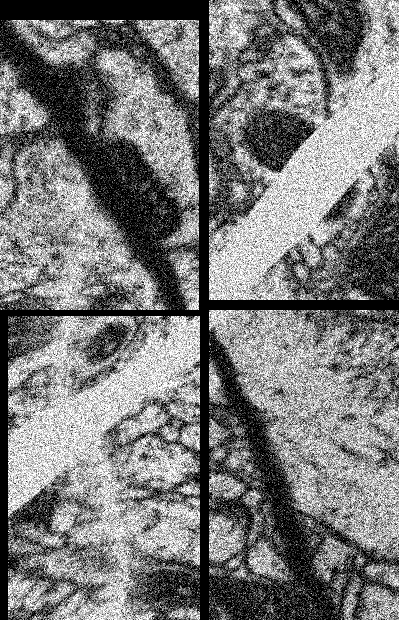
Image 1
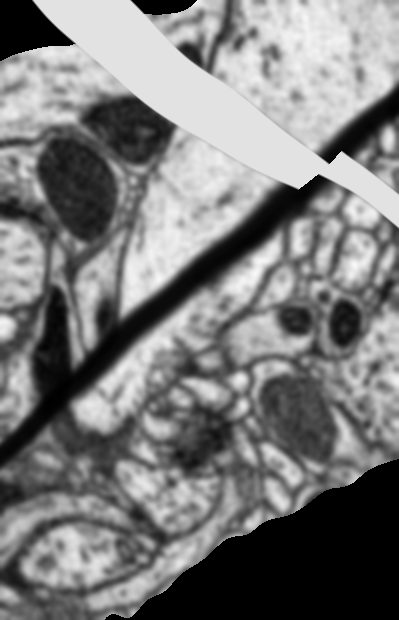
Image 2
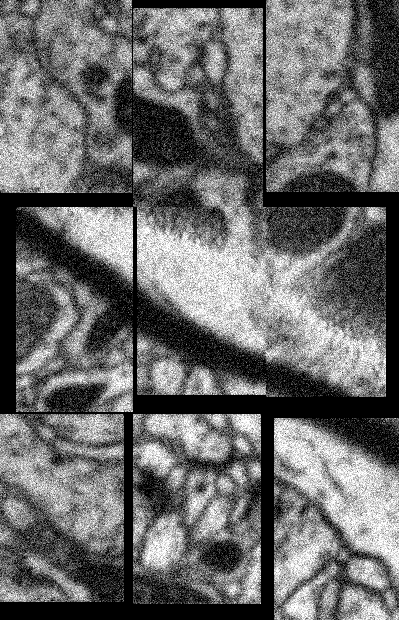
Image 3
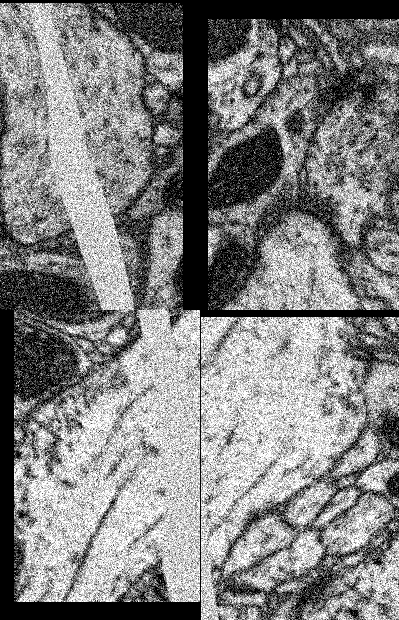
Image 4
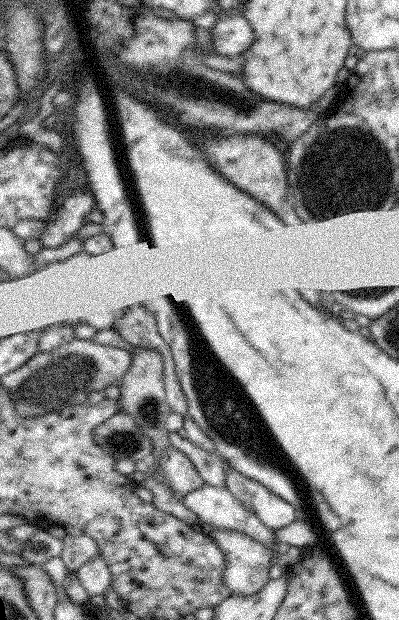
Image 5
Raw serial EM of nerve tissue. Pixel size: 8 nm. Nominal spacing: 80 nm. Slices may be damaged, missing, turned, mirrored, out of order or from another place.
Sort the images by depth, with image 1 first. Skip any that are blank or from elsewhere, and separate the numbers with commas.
1, 3, 4, 2, 5

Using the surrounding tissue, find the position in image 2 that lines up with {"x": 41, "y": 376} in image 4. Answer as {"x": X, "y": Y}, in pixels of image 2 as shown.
{"x": 151, "y": 123}

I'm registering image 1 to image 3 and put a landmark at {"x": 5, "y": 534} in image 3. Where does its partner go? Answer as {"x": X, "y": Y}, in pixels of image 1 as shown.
{"x": 90, "y": 566}

